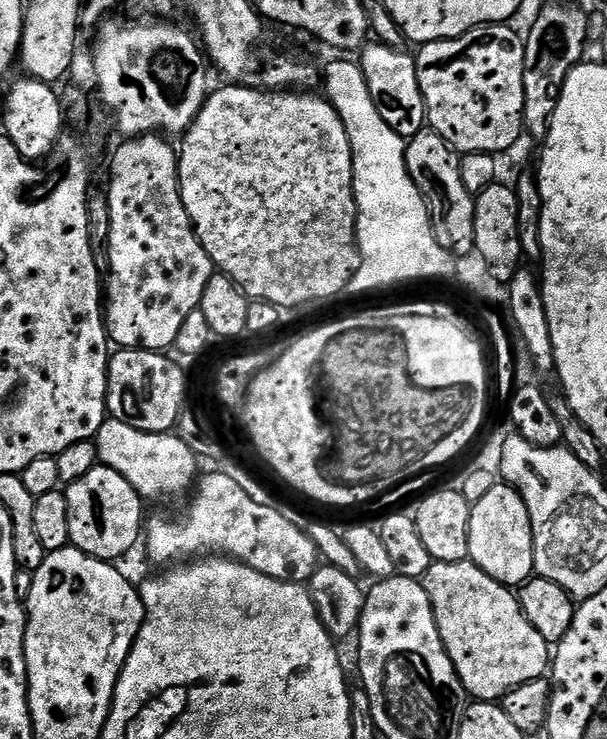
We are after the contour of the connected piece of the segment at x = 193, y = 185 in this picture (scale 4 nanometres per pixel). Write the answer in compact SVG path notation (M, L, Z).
M228 86L228 87L232 87L232 88L220 88L220 89L218 89L218 90L217 90L217 92L216 92L216 89L215 89L215 91L213 91L213 92L212 92L212 93L211 93L211 95L209 95L209 98L208 98L208 101L207 101L207 102L206 102L206 103L204 103L204 106L203 106L203 108L202 108L202 110L201 110L201 111L200 111L200 113L199 113L199 114L198 114L198 118L196 118L196 119L195 119L195 120L194 120L194 122L193 122L193 123L192 123L192 124L191 124L191 125L190 125L190 126L189 126L189 128L188 128L188 130L187 130L187 132L185 132L185 133L183 133L183 136L182 136L182 139L181 139L181 140L184 140L184 141L182 141L182 142L181 142L181 144L178 144L178 163L179 163L179 165L180 165L180 193L181 193L181 194L182 194L182 202L183 202L183 203L184 203L184 205L185 205L185 206L186 206L186 214L187 214L187 215L188 215L188 217L190 217L190 218L191 218L191 220L192 220L192 225L193 225L193 226L194 226L194 230L195 230L195 231L196 231L196 237L198 237L198 238L199 238L199 239L200 239L200 241L201 241L201 242L202 242L202 246L203 246L203 247L204 247L204 249L205 249L205 250L206 250L206 254L207 254L207 255L208 255L208 257L209 257L209 258L210 258L210 259L212 259L212 262L213 262L213 265L215 265L215 267L216 267L216 268L217 268L217 269L219 269L219 271L220 271L220 272L221 272L221 273L223 273L223 275L225 275L225 276L229 276L229 277L230 277L230 279L231 279L231 280L232 280L232 281L234 281L234 282L235 282L235 284L236 284L236 285L238 285L238 286L239 286L239 287L240 287L240 289L242 289L242 291L243 291L243 292L244 292L244 293L246 293L246 295L248 295L248 299L249 299L249 301L253 301L253 300L265 300L265 301L266 301L266 302L270 302L270 303L271 303L271 304L276 304L276 305L278 305L278 306L279 306L279 308L281 308L281 309L282 309L282 310L289 310L289 309L288 309L288 308L296 308L296 307L298 307L298 306L299 306L299 304L312 304L312 303L314 303L314 302L315 302L315 300L332 300L332 299L334 299L334 298L335 298L335 296L336 296L336 295L338 295L338 294L339 294L339 292L340 292L340 291L342 291L342 290L343 290L343 288L345 288L345 289L347 289L347 288L348 288L348 287L349 287L349 285L351 285L351 283L352 283L352 279L353 279L353 278L354 278L354 274L355 274L355 273L356 273L356 271L357 271L357 270L358 270L358 266L359 266L359 265L360 265L360 248L359 248L359 246L358 246L358 245L357 245L357 244L356 244L356 195L355 195L355 194L354 194L354 186L353 186L353 185L352 185L352 147L351 147L351 146L350 146L350 138L346 138L346 126L342 126L342 118L338 118L338 114L337 114L337 113L336 113L336 107L335 107L335 106L333 106L333 105L332 105L332 104L329 104L329 103L328 103L328 101L327 101L327 99L325 99L325 97L324 97L324 96L323 96L323 95L320 95L320 94L317 94L317 96L304 96L304 95L308 95L308 94L301 94L301 93L300 93L300 92L299 92L299 91L296 91L296 90L261 90L261 89L259 89L259 88L245 88L245 87L243 87L243 86Z

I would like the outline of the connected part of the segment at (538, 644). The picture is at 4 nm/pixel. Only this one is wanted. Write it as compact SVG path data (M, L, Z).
M469 559L453 564L434 562L430 570L426 570L422 583L430 598L438 634L442 634L446 654L450 654L450 662L454 662L454 670L473 701L503 701L510 690L544 676L549 671L550 646L544 641L542 634L538 634L538 630L530 626L526 614L520 608L517 593L509 585L490 578L490 574L486 574Z

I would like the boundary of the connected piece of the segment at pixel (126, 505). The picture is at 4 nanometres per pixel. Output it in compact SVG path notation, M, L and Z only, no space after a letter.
M98 466L78 482L67 485L66 495L70 506L71 547L99 560L120 562L139 540L141 543L146 504L118 470Z

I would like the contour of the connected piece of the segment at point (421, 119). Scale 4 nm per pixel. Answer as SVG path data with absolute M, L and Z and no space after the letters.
M369 43L359 53L358 63L364 72L366 86L370 86L370 94L382 114L382 119L394 129L399 136L411 138L425 131L428 115L426 102L422 98L422 90L418 86L416 73L416 57L388 44Z

